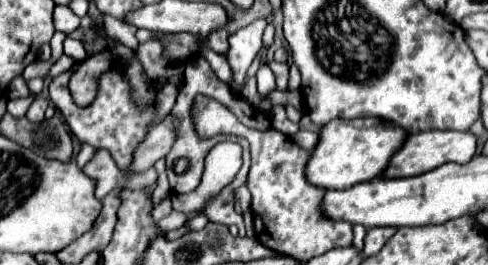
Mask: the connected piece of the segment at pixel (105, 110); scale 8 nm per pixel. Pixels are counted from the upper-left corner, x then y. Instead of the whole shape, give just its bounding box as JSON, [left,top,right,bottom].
[49,68,155,170]

